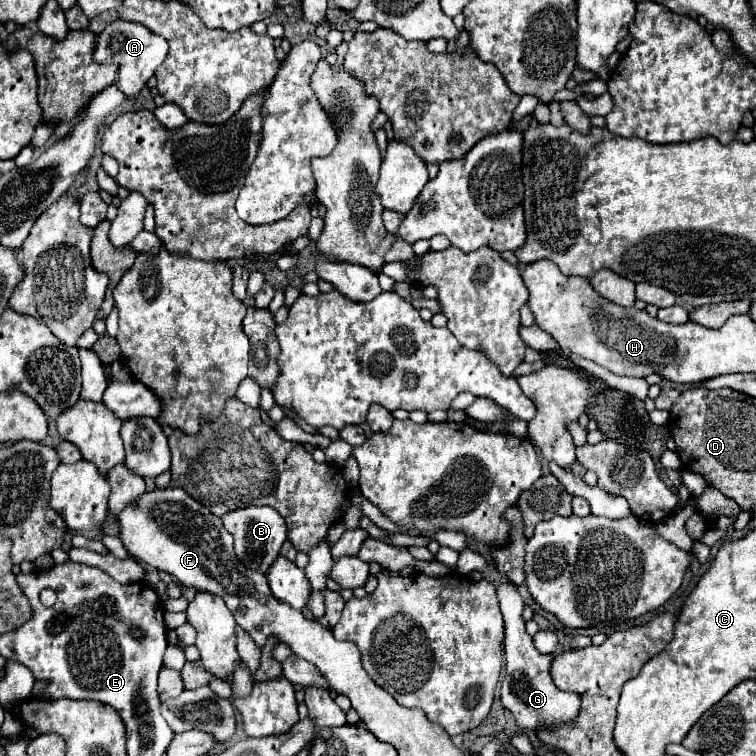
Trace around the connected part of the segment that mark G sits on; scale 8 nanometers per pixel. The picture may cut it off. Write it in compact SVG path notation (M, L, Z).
M508 578L502 582L494 582L496 596L500 600L500 610L504 616L504 652L506 652L506 678L504 686L500 688L502 704L506 710L510 710L516 718L516 726L520 732L538 732L542 728L558 728L566 724L574 724L578 720L580 712L580 694L576 692L562 692L554 686L550 676L550 666L554 656L552 654L540 654L534 644L532 636L524 628L524 600L518 592L518 586L512 584Z

